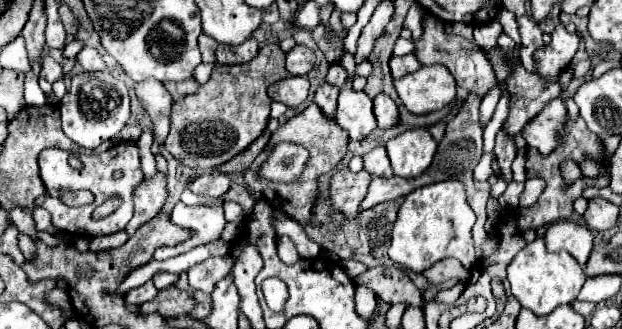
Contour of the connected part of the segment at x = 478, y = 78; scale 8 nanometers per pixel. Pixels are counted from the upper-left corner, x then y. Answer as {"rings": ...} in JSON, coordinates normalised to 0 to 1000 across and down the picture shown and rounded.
{"rings":[[[686,49],[680,61],[680,103],[674,122],[667,122],[667,158],[670,182],[683,201],[696,201],[696,195],[712,195],[732,237],[735,261],[754,274],[754,280],[767,280],[773,292],[780,292],[786,280],[786,267],[796,261],[796,219],[789,207],[789,195],[783,188],[783,170],[777,164],[773,140],[764,122],[751,122],[744,109],[735,103],[719,103],[712,67],[699,61],[699,49]]]}

